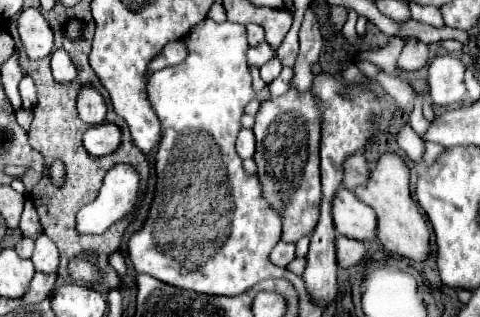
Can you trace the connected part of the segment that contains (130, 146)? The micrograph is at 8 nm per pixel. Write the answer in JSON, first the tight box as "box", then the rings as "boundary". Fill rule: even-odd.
{"box":[16,18,150,296],"boundary":[[[78,18],[84,26],[82,30],[82,36],[76,38],[76,40],[70,40],[68,36],[62,36],[68,20],[58,20],[58,24],[52,24],[52,30],[56,32],[54,40],[56,40],[56,48],[64,48],[70,58],[74,60],[76,68],[78,68],[78,78],[72,82],[72,84],[56,84],[56,80],[52,78],[50,74],[50,58],[42,58],[42,60],[30,60],[22,47],[17,47],[16,52],[18,54],[18,62],[22,64],[22,70],[34,78],[36,82],[36,88],[38,88],[38,102],[34,106],[34,120],[32,120],[32,126],[28,130],[28,140],[30,140],[30,146],[34,150],[38,150],[42,156],[44,156],[44,162],[47,166],[50,165],[52,160],[60,158],[64,164],[66,164],[66,182],[60,190],[56,190],[48,178],[48,171],[46,169],[40,182],[32,188],[32,200],[34,204],[42,206],[42,214],[40,214],[40,222],[42,222],[42,230],[44,234],[58,246],[60,250],[60,270],[58,270],[58,280],[56,280],[56,288],[64,286],[64,284],[72,284],[74,280],[70,278],[66,266],[68,266],[68,260],[82,252],[82,250],[92,251],[96,254],[98,260],[97,264],[100,270],[102,270],[102,280],[98,284],[90,284],[86,282],[87,287],[91,287],[94,290],[103,293],[104,296],[116,288],[120,290],[120,276],[118,272],[108,264],[108,256],[118,252],[120,246],[122,246],[122,238],[124,238],[124,230],[128,228],[128,225],[132,220],[122,219],[118,224],[114,224],[112,228],[108,228],[102,236],[94,236],[94,234],[78,234],[78,230],[74,230],[74,216],[78,214],[78,210],[86,204],[90,204],[94,200],[94,196],[98,196],[98,188],[102,184],[102,176],[104,172],[108,172],[114,164],[118,162],[128,162],[132,166],[138,168],[138,173],[140,174],[140,183],[146,184],[149,172],[150,164],[146,159],[146,156],[134,146],[132,138],[130,138],[130,132],[128,132],[128,126],[124,119],[119,117],[113,109],[110,102],[110,97],[108,92],[102,88],[98,76],[94,74],[94,70],[90,68],[88,64],[88,54],[90,54],[90,44],[92,44],[92,36],[94,36],[94,20],[92,18]],[[82,86],[94,86],[100,94],[104,97],[106,103],[108,103],[108,111],[106,114],[106,122],[114,123],[117,126],[118,119],[122,120],[122,144],[118,148],[118,154],[110,154],[110,156],[104,156],[104,158],[94,158],[90,156],[84,146],[82,146],[82,134],[88,130],[88,124],[82,122],[78,118],[78,110],[76,110],[76,98],[78,98],[78,92]]]}

